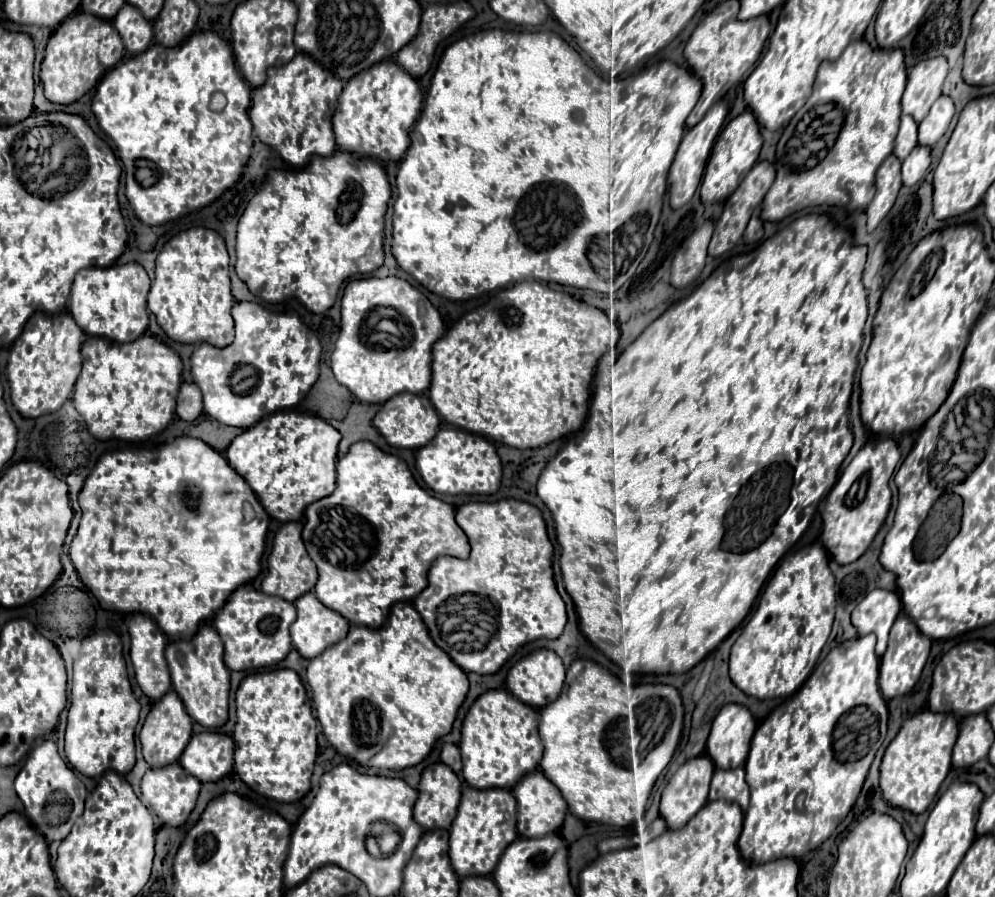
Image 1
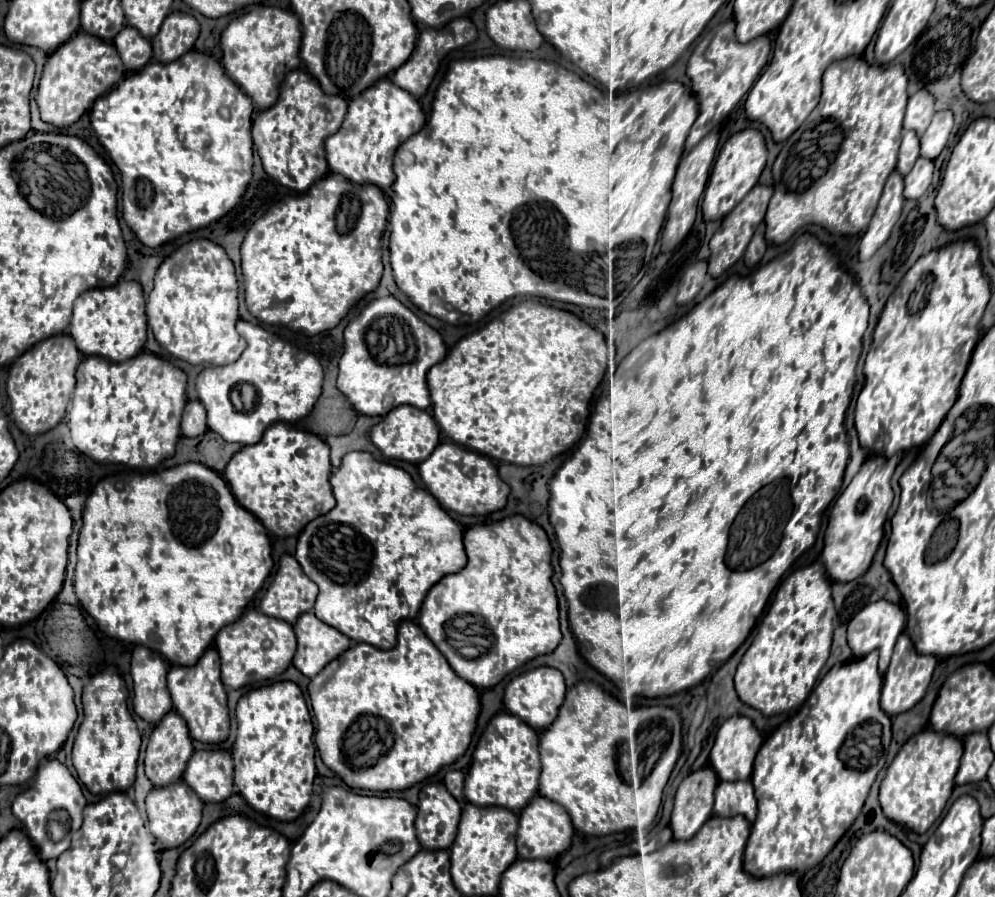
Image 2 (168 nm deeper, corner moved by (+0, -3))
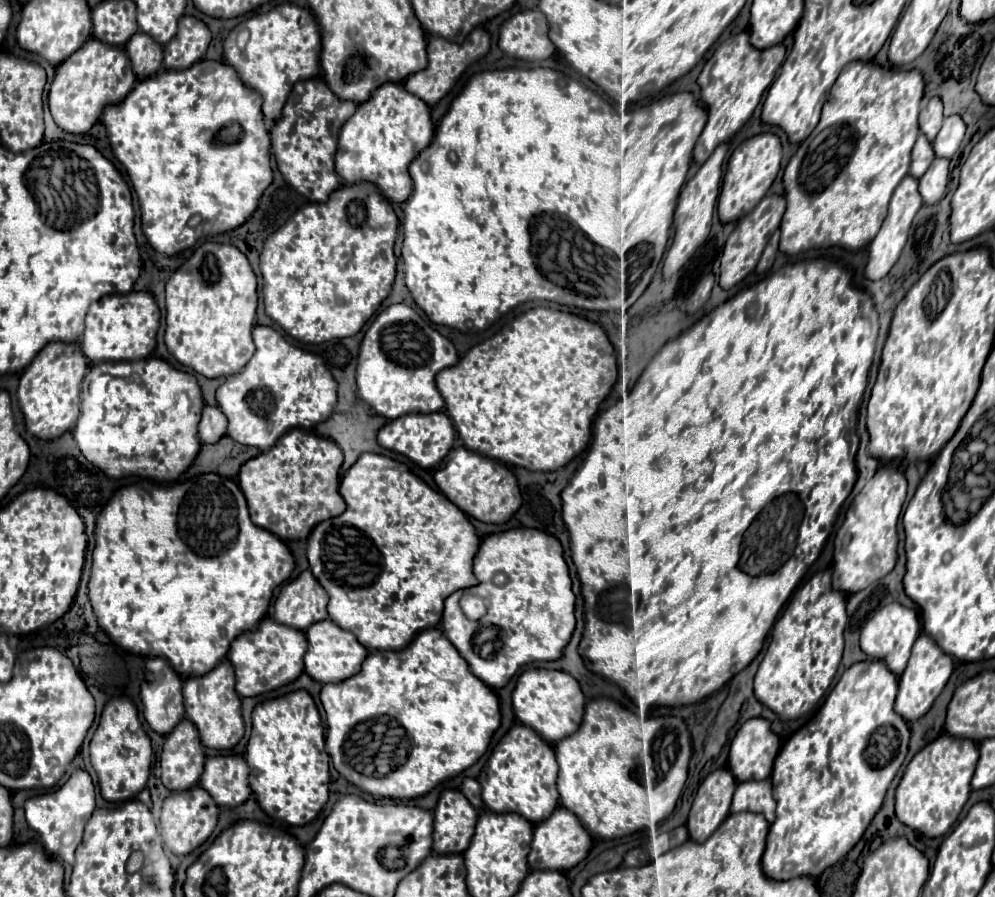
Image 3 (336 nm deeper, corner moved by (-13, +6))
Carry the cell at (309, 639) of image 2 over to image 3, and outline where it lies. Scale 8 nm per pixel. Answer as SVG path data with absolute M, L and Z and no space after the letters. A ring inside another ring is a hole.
M330 619L312 623L312 627L306 629L306 639L308 639L308 651L304 655L306 673L318 683L338 683L352 677L360 669L364 657L368 655L368 649L350 631L340 629Z

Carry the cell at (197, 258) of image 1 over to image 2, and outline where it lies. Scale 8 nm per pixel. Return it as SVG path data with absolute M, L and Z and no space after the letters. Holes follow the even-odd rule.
M191 240L183 244L177 252L173 252L157 270L153 292L147 302L147 318L149 328L155 334L155 340L161 348L165 348L171 356L191 364L191 366L225 366L235 362L245 350L247 342L237 334L235 324L239 320L237 314L237 276L233 262L225 254L225 250L211 240Z

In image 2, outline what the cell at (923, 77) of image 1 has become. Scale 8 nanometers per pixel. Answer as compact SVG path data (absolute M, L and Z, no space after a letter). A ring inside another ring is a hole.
M919 90L909 98L903 128L913 130L917 136L923 136L933 114L935 114L935 98L927 90Z

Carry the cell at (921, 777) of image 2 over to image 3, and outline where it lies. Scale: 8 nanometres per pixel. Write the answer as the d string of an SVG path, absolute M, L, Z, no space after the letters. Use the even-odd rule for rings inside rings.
M944 733L928 743L912 757L900 785L896 787L896 817L904 825L928 837L940 837L948 833L972 791L970 779L976 759L978 745L972 739L960 739Z

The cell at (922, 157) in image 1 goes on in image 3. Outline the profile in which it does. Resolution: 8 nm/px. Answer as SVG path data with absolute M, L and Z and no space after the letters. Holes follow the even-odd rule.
M936 157L928 171L920 177L920 195L926 205L938 203L946 195L946 185L948 185L948 159Z

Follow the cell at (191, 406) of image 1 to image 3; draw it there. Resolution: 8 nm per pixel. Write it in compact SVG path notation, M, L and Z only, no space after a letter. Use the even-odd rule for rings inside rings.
M204 405L202 409L202 419L198 425L198 435L202 443L216 443L224 433L226 433L228 419L226 415L212 405Z

